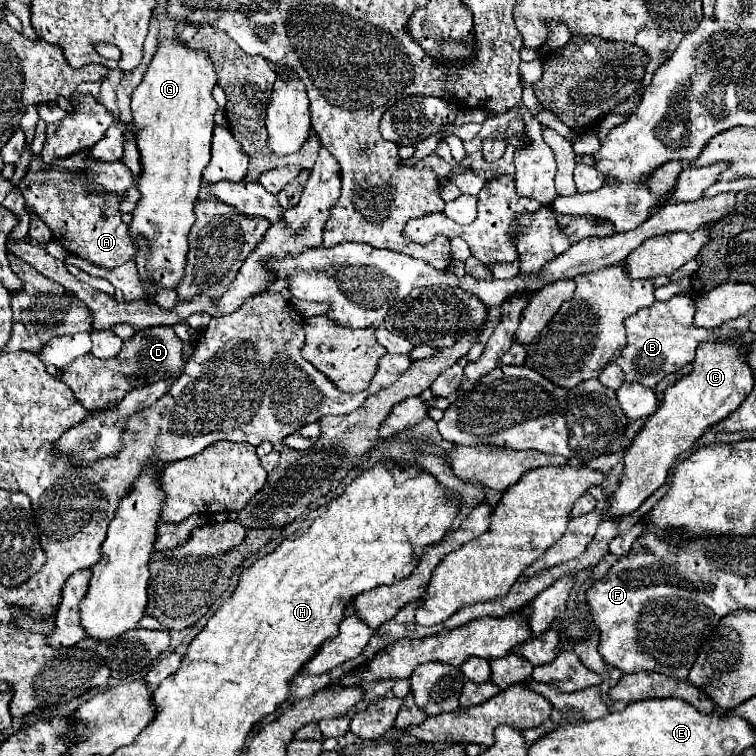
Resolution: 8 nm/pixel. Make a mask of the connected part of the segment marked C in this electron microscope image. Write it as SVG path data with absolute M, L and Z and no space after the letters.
M740 337L728 341L700 343L690 375L682 377L674 387L666 389L664 401L654 415L650 415L624 455L624 475L618 491L610 499L610 515L628 515L636 511L654 489L666 483L670 467L682 451L688 451L694 441L714 423L734 413L750 395L754 377L740 351Z

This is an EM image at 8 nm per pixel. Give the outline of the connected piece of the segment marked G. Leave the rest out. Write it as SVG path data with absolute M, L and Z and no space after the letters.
M162 41L156 49L156 55L142 79L142 83L132 93L132 115L134 115L134 137L140 151L140 177L138 191L140 201L132 211L130 221L130 237L138 251L134 253L134 263L138 265L142 281L150 281L164 289L176 289L186 265L188 253L188 233L196 221L194 203L202 185L202 171L210 161L210 143L214 129L214 113L216 103L210 95L216 85L214 67L210 67L210 59L202 51L194 51L178 41Z

